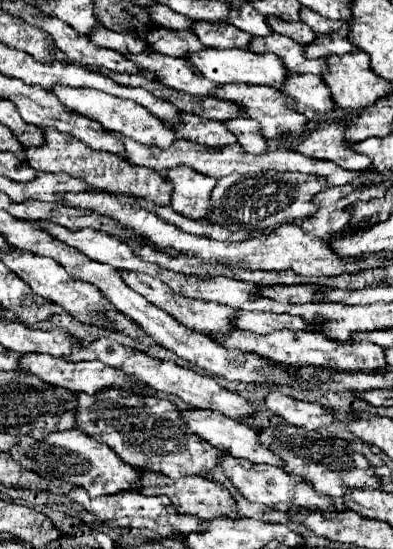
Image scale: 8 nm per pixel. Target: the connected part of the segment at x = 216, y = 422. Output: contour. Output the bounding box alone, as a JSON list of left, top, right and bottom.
[180,408,282,466]

